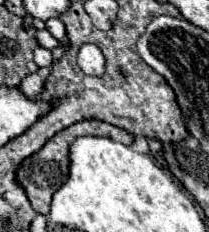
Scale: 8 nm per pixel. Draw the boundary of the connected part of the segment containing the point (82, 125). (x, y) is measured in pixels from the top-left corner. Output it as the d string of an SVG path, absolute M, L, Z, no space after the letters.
M83 120L83 122L77 122L61 132L57 132L39 152L35 152L33 156L25 158L19 172L17 172L17 182L25 188L27 196L29 196L29 202L31 206L39 212L39 214L47 214L49 212L49 206L51 206L51 198L53 194L65 184L65 180L69 178L69 148L73 144L75 138L79 136L109 136L111 140L117 140L121 144L133 144L133 136L129 132L125 132L123 128L117 128L113 124L107 124L107 122L101 122L101 120Z

